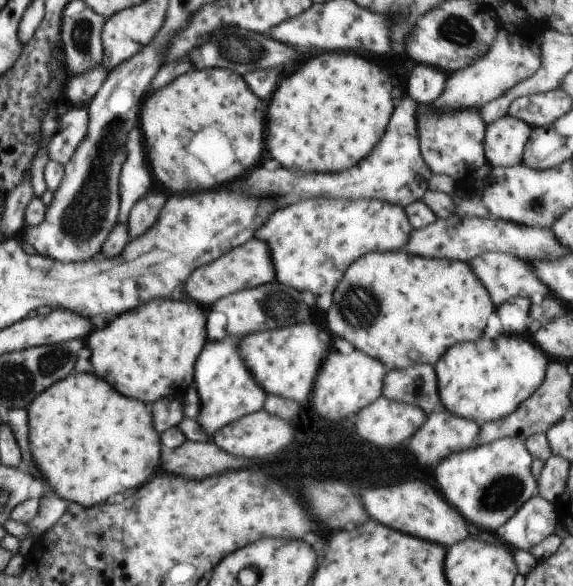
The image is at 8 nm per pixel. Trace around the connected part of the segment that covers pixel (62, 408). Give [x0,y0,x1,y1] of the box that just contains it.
[26,373,160,508]

